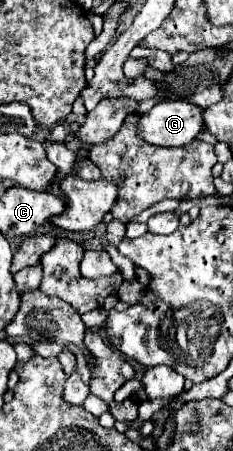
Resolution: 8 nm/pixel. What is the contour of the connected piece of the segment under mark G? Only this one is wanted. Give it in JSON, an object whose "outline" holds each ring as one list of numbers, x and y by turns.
{"outline":[[172,100,172,102,158,102,150,112,142,114,138,124,138,134,156,146,186,146,190,144,202,130,204,130,204,108,190,104,188,100]]}

